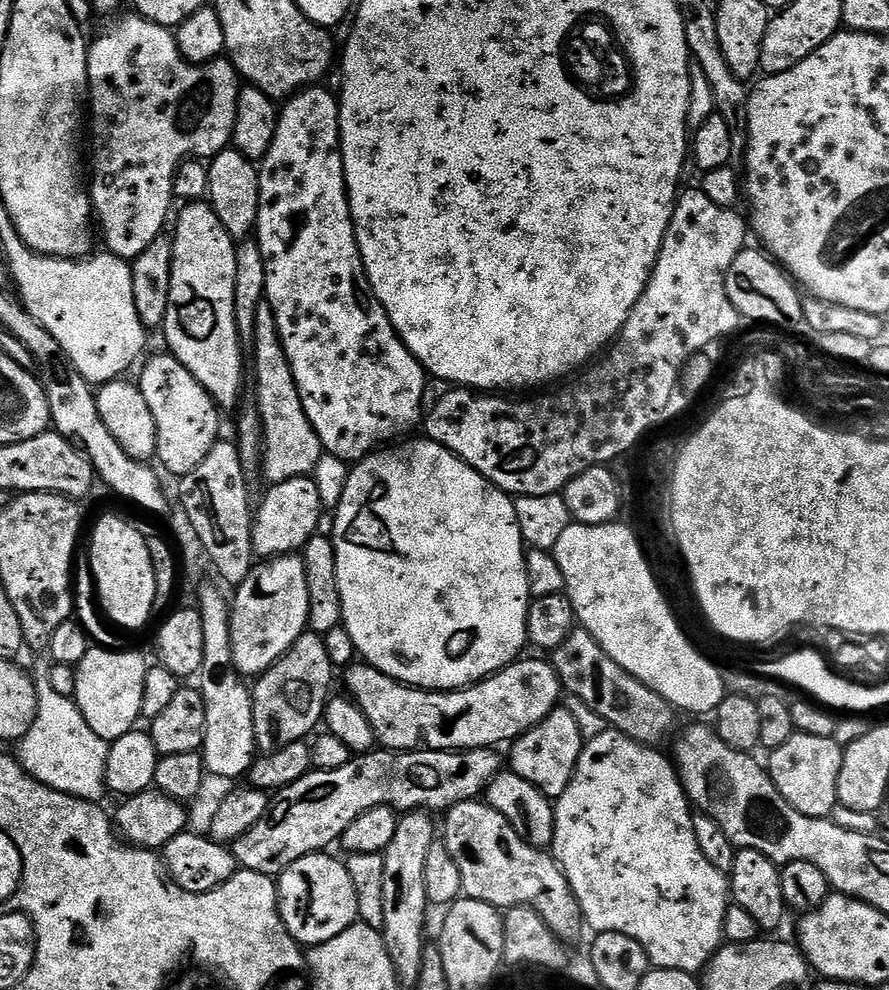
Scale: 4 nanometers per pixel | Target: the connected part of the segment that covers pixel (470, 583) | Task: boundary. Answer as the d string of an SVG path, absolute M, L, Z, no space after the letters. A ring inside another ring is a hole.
M421 438L421 440L408 440L393 443L391 446L381 447L379 450L373 450L368 453L362 460L355 461L351 465L346 484L342 490L342 498L338 502L338 506L334 509L336 516L332 520L332 532L330 531L330 539L334 546L334 554L336 555L336 577L338 578L338 594L340 595L340 605L342 606L342 626L346 630L346 634L350 634L351 640L356 647L357 657L363 663L368 664L372 668L377 668L382 674L386 674L390 678L399 680L401 684L409 685L413 688L423 688L425 690L435 690L437 692L451 692L458 688L467 688L477 684L478 681L484 680L487 676L492 676L496 672L501 672L506 665L512 663L521 655L520 652L528 642L527 634L527 612L530 603L528 595L528 583L526 582L526 562L524 554L526 551L525 540L520 533L518 518L515 516L515 499L509 496L500 488L495 488L490 481L482 474L478 474L478 470L470 467L466 461L459 460L458 457L450 450L446 450L440 444L436 444L433 440Z

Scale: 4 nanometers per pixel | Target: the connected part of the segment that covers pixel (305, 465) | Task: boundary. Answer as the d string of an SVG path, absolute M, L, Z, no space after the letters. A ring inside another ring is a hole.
M261 306L256 311L256 321L250 333L252 356L250 352L250 372L256 375L256 401L254 407L260 413L260 425L264 431L262 459L259 471L264 471L269 485L281 484L290 478L311 477L321 456L325 455L310 418L302 406L298 386L290 370L288 359L284 357L284 348L280 344L280 335L276 330L276 319L272 309Z

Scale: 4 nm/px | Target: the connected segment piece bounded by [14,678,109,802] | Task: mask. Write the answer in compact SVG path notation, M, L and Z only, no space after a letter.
M47 678L37 683L36 697L36 721L15 745L18 762L30 776L47 788L67 796L76 796L79 800L99 801L99 796L106 792L104 775L109 741L98 738L98 734L86 726L86 718L82 718L82 710L78 710L73 697L50 690Z

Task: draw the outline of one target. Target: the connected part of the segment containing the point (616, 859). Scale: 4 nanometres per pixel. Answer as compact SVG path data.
M603 730L596 737L589 739L584 745L582 754L578 758L578 766L570 778L570 786L561 796L554 800L554 838L550 845L550 855L561 870L565 878L570 882L570 890L576 896L580 907L580 913L584 916L584 922L593 933L617 932L634 938L639 942L642 950L646 950L648 963L653 969L665 968L666 970L678 970L679 972L703 973L708 967L712 955L725 943L724 919L730 903L730 880L727 875L714 866L710 866L698 847L698 838L694 838L694 822L692 821L694 809L689 801L684 787L680 785L680 775L676 772L676 765L660 753L656 746L640 744L634 738L615 730Z

